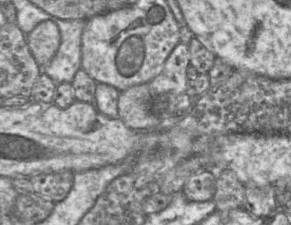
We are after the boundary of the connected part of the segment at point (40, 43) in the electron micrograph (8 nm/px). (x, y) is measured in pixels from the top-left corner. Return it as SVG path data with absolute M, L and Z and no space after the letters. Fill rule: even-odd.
M51 20L42 21L27 34L27 43L38 65L46 66L57 53L61 43L58 26Z

